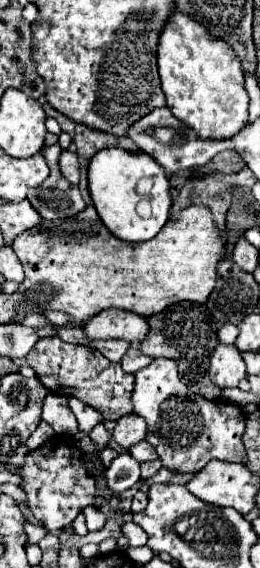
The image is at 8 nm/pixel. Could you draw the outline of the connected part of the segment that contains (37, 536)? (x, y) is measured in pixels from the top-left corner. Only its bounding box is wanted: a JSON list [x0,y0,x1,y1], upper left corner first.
[26,521,46,544]

